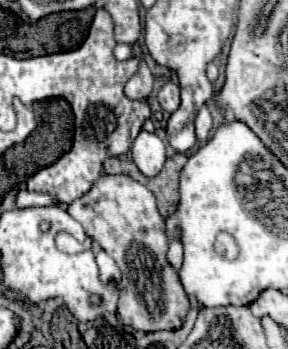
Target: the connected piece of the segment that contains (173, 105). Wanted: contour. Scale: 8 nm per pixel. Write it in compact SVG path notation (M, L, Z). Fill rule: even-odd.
M166 82L158 90L158 104L162 106L162 110L174 112L180 106L180 90L178 90L178 86L172 84L172 82Z

